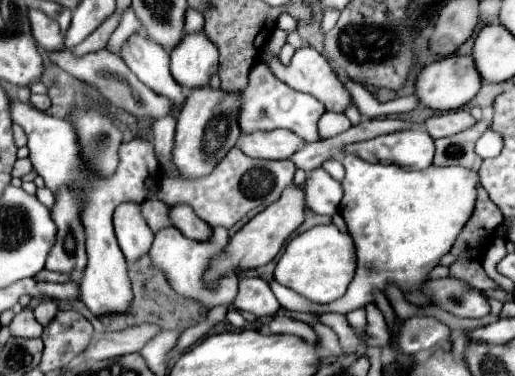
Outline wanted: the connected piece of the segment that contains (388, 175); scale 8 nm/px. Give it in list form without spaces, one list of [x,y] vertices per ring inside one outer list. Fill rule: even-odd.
[[[347,155],[343,159],[345,179],[339,213],[349,225],[349,233],[357,249],[357,271],[347,293],[329,303],[317,305],[301,299],[295,291],[271,281],[271,289],[281,307],[303,313],[349,313],[373,303],[371,289],[381,289],[393,281],[399,283],[405,299],[415,305],[429,303],[417,289],[427,281],[427,273],[437,261],[449,253],[459,231],[473,213],[475,187],[479,175],[463,167],[427,167],[423,171],[405,171],[395,165],[371,165],[363,159]]]

